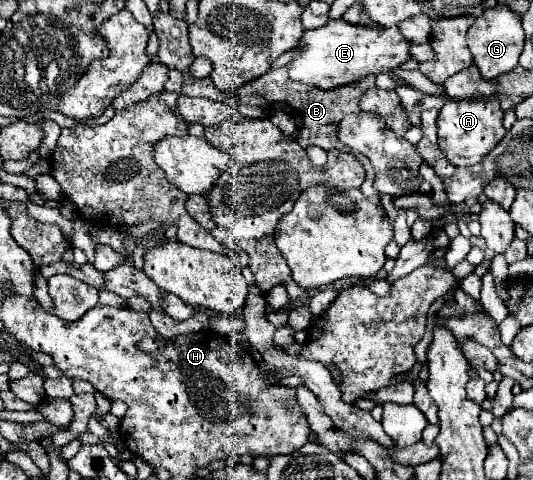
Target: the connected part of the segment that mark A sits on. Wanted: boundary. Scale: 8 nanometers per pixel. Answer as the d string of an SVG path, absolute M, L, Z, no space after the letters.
M498 98L492 100L446 100L438 116L438 144L454 166L474 166L506 134L502 126L502 108Z

